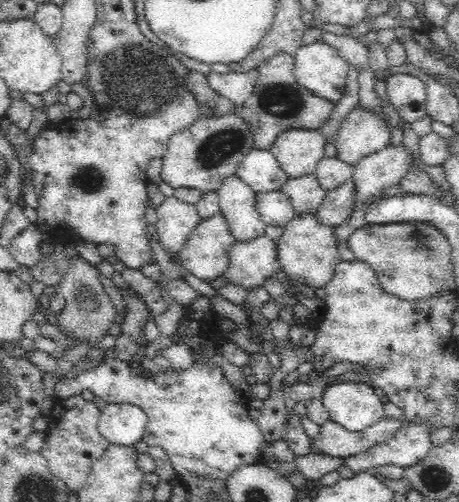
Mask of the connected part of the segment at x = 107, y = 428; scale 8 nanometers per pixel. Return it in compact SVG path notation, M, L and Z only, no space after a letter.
M109 403L101 409L98 429L111 443L130 446L143 439L147 421L146 411L134 403Z

